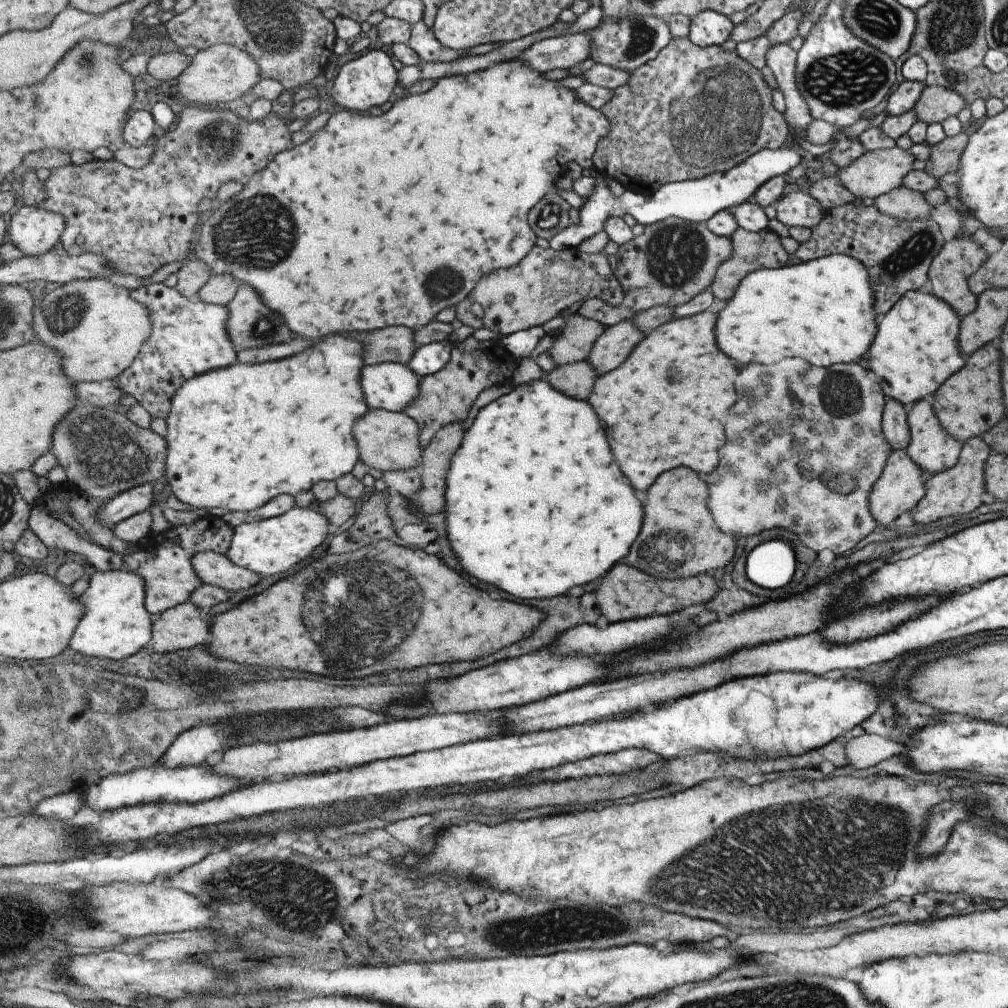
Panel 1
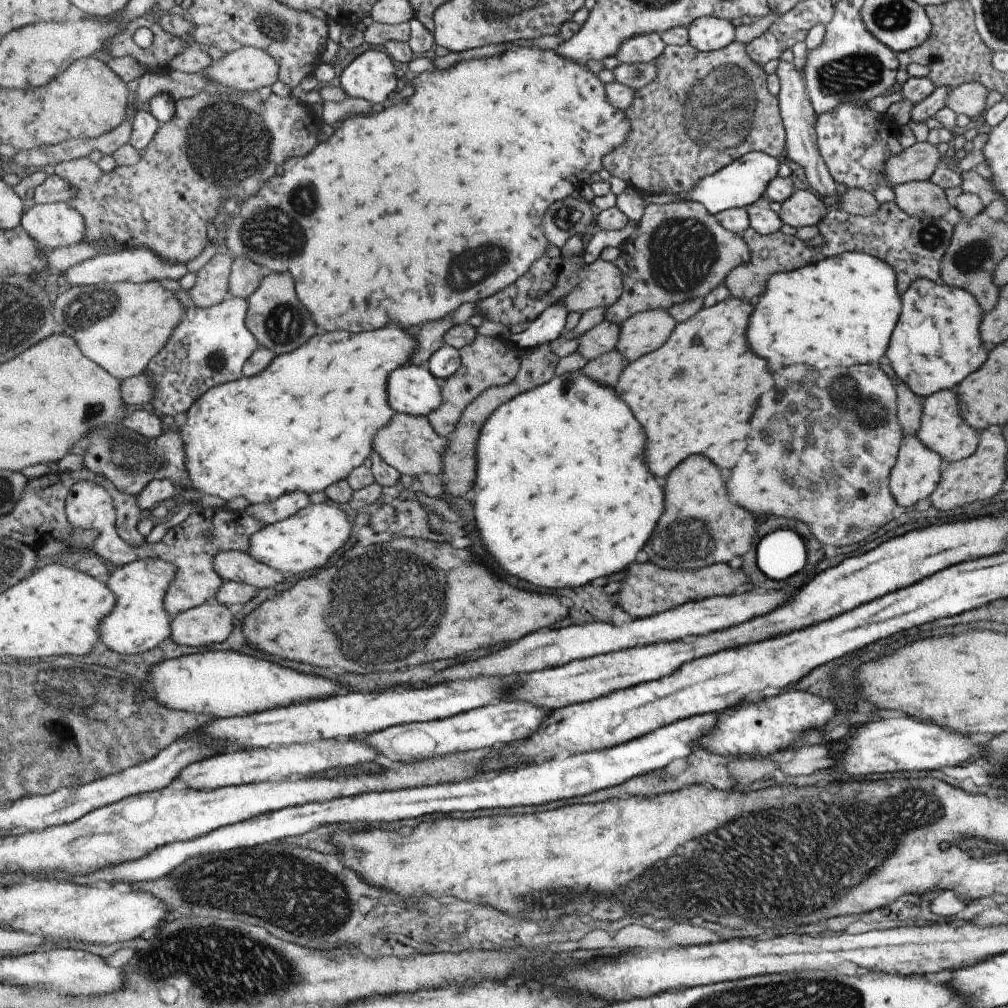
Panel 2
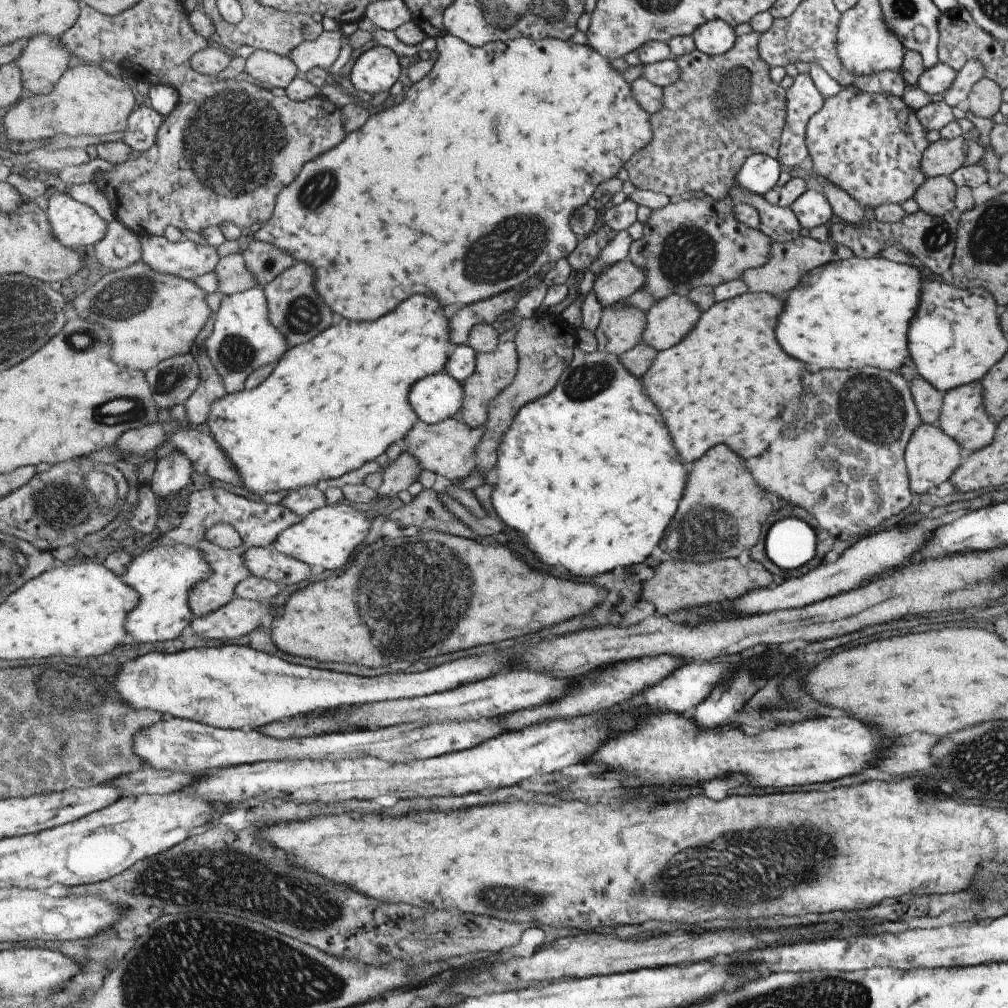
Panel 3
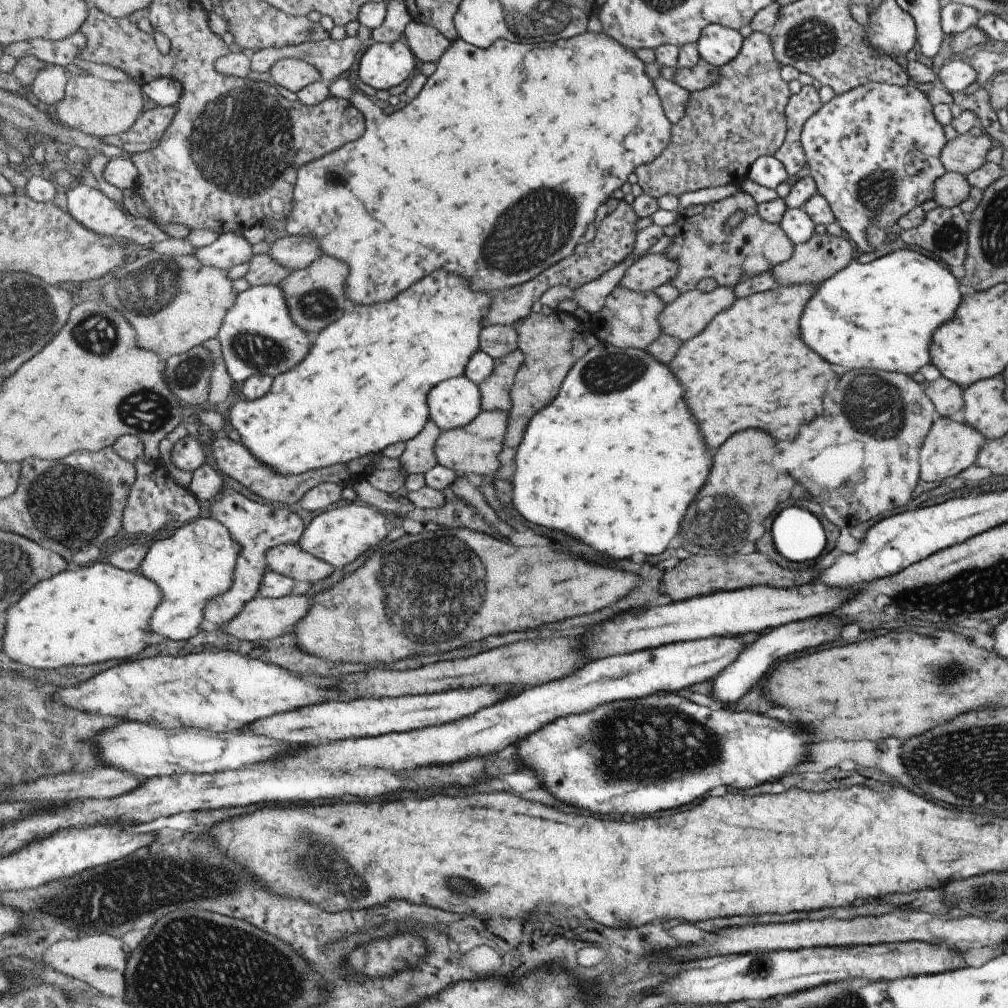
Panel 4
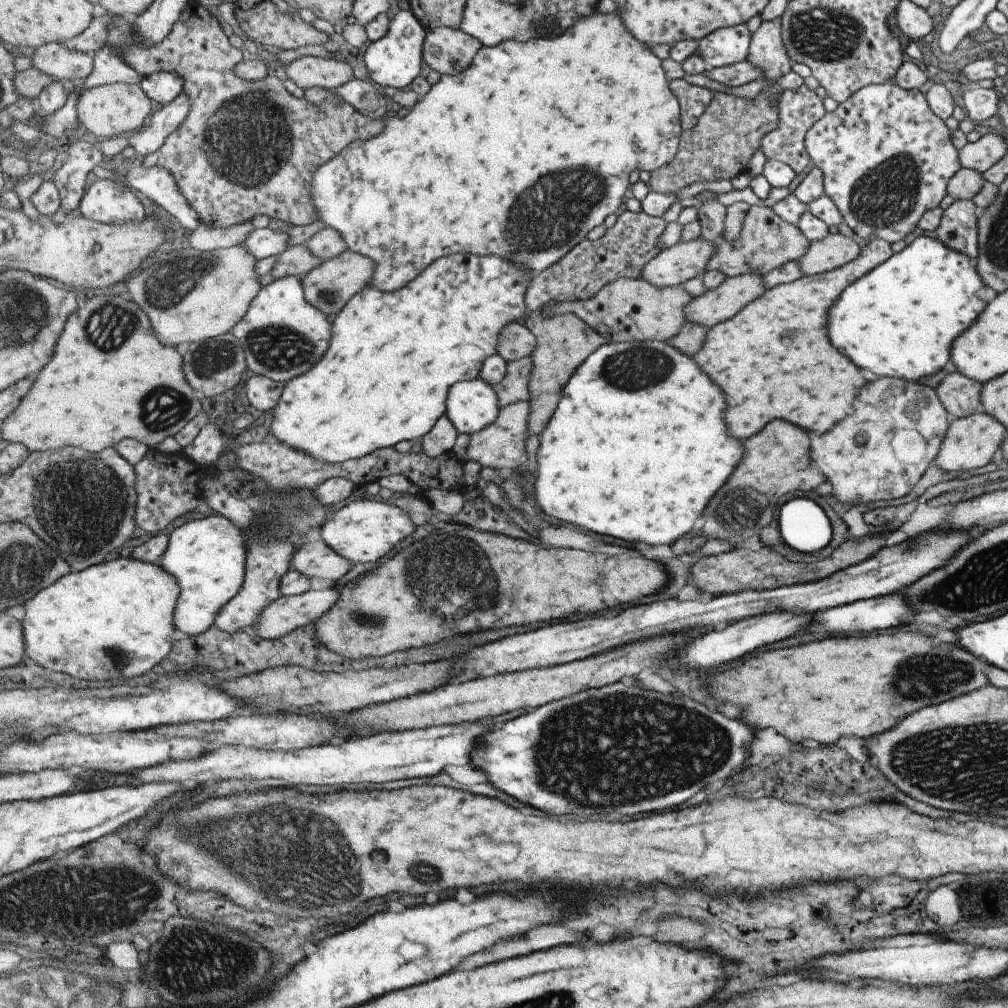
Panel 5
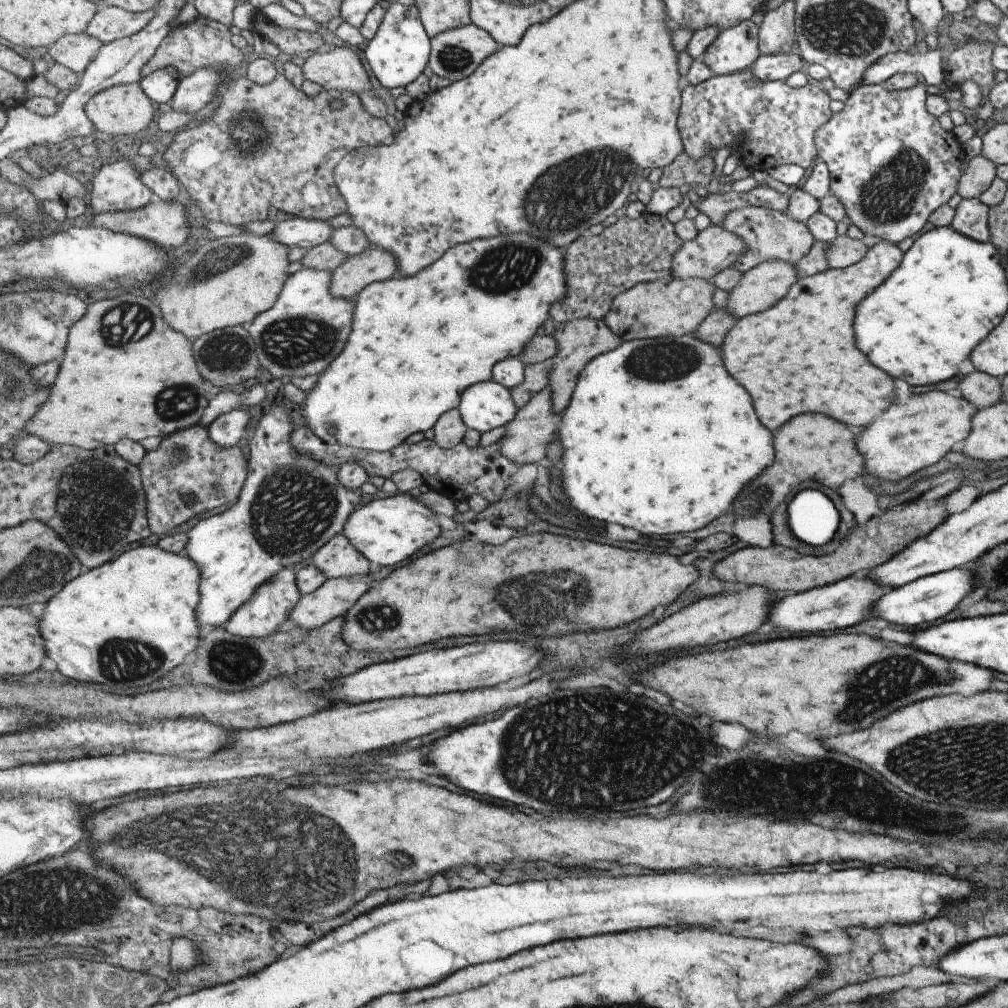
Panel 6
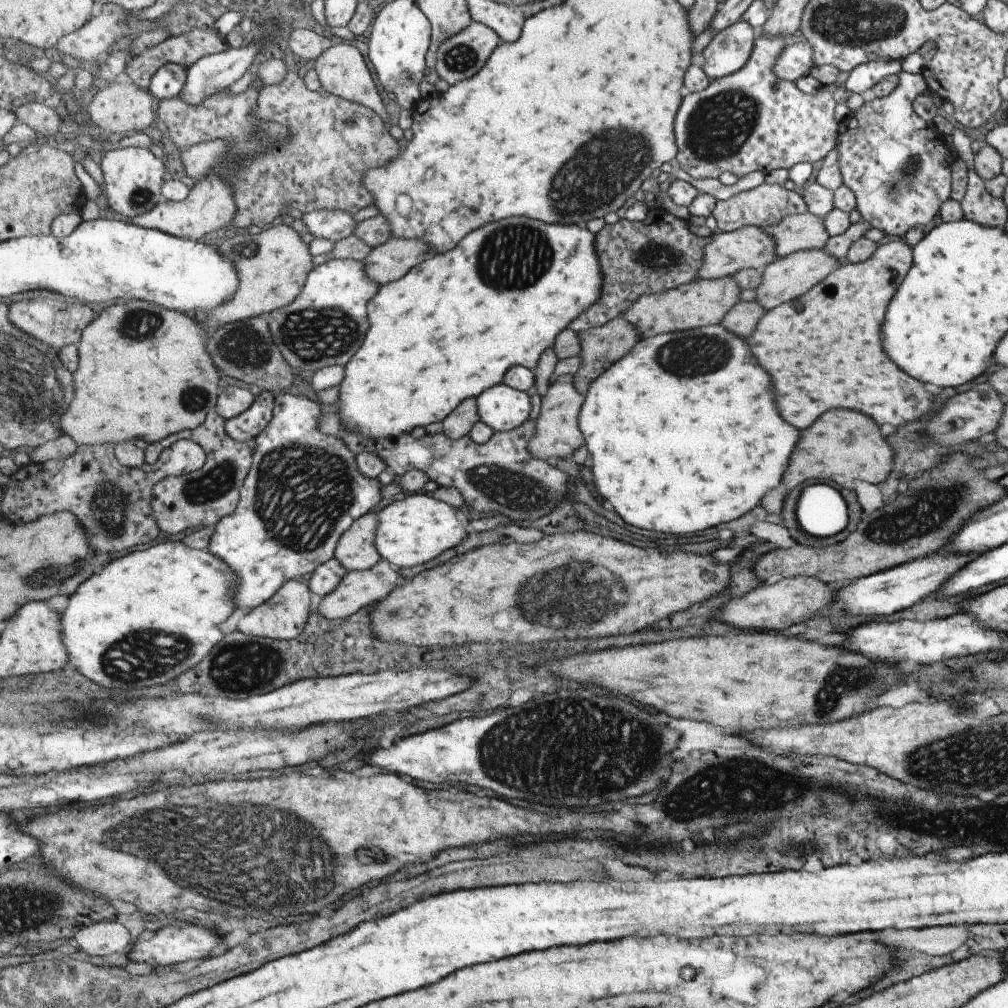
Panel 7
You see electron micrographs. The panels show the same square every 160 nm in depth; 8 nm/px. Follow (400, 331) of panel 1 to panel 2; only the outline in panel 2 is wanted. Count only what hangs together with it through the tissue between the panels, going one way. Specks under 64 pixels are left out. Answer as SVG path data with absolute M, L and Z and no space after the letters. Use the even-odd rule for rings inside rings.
M450 317L436 321L426 322L421 327L414 329L413 333L420 342L420 347L414 353L411 364L429 361L438 350L445 346L446 335L454 328L453 320Z

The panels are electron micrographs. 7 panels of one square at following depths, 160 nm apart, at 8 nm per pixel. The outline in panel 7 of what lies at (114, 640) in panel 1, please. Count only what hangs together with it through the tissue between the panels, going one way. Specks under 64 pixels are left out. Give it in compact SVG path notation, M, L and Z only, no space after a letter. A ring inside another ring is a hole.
M278 393L274 398L274 418L271 420L271 424L267 426L266 430L263 430L262 434L259 434L256 439L256 448L254 449L254 465L251 468L249 477L245 482L240 495L239 506L235 510L235 514L223 518L219 524L215 526L215 532L211 536L211 544L209 544L209 552L219 556L223 562L227 562L227 566L239 576L239 586L237 586L237 592L233 594L233 600L235 600L235 606L237 608L250 608L255 609L260 605L265 604L267 600L275 597L276 593L279 593L279 588L282 588L289 580L297 580L299 576L307 576L307 574L313 574L319 566L322 566L325 562L332 560L335 557L335 548L339 545L339 540L343 537L343 534L347 533L347 530L354 526L354 523L359 518L365 516L365 514L371 513L371 510L375 510L379 506L379 502L383 498L381 490L383 490L383 484L379 482L378 478L367 478L363 476L363 472L359 470L351 448L336 436L329 436L329 434L323 434L319 430L319 422L321 422L321 416L325 414L325 410L321 410L321 404L315 402L315 400L309 400L309 398L302 396L295 396L295 394Z

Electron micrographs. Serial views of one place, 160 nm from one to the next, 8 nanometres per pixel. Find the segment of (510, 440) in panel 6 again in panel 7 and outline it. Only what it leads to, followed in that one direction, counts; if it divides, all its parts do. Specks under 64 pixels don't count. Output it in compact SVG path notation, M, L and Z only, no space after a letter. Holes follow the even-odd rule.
M564 375L559 378L555 384L547 390L547 394L542 397L542 403L540 406L540 413L537 421L537 428L535 428L535 436L529 444L529 452L531 456L537 460L549 460L551 457L556 459L569 458L571 454L585 445L585 436L579 428L579 414L581 414L581 408L583 408L583 402L585 402L585 395L581 394L575 386L575 375Z

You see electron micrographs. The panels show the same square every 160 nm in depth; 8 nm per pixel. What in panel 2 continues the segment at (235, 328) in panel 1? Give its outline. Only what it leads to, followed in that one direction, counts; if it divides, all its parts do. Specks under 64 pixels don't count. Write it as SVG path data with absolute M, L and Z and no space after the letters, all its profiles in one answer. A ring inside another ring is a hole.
M272 272L263 279L260 287L250 296L248 301L250 302L248 327L259 339L261 346L267 347L277 355L297 350L299 346L307 344L317 332L311 311L307 310L307 306L299 298L295 280L289 272L283 272L283 274Z

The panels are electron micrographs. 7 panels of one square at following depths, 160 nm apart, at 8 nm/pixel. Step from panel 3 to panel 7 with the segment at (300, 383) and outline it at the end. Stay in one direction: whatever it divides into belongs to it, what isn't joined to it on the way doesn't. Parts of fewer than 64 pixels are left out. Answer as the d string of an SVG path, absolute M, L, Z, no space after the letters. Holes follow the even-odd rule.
M527 216L507 218L501 222L487 224L475 230L471 238L465 238L455 250L431 256L400 280L380 286L379 294L375 294L375 298L367 304L369 332L363 342L363 350L359 350L359 354L345 365L345 376L339 386L335 406L331 409L341 416L341 424L347 426L351 432L363 434L373 440L383 440L383 438L393 440L399 438L401 434L410 434L414 428L424 428L435 422L443 423L463 402L467 401L467 398L475 398L485 390L502 384L507 370L513 366L522 365L535 372L542 355L555 346L557 336L583 312L594 309L595 302L601 296L601 286L602 278L599 258L595 250L595 235L587 228L567 226L567 224L547 224L541 220L531 220Z

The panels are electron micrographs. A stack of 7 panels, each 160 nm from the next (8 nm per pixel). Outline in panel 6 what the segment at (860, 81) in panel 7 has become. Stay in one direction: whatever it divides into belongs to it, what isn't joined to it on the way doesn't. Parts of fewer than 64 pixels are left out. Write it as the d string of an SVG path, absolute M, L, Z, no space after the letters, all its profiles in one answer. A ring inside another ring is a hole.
M940 40L937 48L923 54L891 52L881 56L877 62L873 62L869 68L865 68L859 85L882 84L889 76L896 73L917 73L932 85L938 86L943 82L943 56L941 55L943 43L944 40Z

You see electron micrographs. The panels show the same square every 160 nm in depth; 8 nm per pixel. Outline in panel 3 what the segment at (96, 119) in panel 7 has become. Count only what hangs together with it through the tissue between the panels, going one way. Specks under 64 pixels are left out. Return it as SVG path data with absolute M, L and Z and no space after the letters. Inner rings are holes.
M74 63L58 82L53 93L19 100L3 116L3 135L8 140L37 142L57 134L107 136L125 132L138 98L131 87L110 75L100 64Z

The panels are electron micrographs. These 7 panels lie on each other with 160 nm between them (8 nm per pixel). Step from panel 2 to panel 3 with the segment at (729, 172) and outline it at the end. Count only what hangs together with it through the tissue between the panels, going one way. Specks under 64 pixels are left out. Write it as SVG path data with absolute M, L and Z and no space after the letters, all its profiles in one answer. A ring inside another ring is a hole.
M755 153L743 161L732 186L739 185L762 195L775 186L779 172L781 168L774 158L763 153Z

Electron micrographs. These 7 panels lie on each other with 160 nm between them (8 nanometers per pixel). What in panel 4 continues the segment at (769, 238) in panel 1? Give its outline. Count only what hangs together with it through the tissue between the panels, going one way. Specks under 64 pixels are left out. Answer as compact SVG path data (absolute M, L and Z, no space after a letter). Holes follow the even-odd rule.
M827 232L822 234L813 233L807 242L794 246L791 257L775 265L768 273L774 276L777 285L796 285L797 283L817 285L845 268L853 260L852 258L853 248L845 240L845 234L842 237L837 237Z

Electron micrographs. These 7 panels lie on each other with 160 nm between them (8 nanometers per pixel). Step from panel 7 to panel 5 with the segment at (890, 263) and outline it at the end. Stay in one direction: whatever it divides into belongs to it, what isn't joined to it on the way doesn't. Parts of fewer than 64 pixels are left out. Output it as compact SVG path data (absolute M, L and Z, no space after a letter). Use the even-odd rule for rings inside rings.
M871 238L860 253L847 264L824 273L803 275L790 283L775 285L759 298L748 302L735 316L709 328L703 346L691 358L701 370L709 374L709 378L723 390L723 394L727 394L727 424L731 426L731 434L735 434L738 439L749 438L775 418L795 422L797 426L803 424L805 430L819 434L827 432L829 428L833 428L833 424L853 414L851 402L855 400L859 388L869 381L859 376L857 366L843 358L843 354L839 354L829 344L827 313L846 286L885 262L891 255L888 242Z

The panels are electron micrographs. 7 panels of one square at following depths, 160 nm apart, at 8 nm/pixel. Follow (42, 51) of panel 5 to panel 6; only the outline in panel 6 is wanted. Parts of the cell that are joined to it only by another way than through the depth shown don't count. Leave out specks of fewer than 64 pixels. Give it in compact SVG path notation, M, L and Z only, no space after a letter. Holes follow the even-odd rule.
M85 31L63 36L48 48L48 54L57 64L73 70L75 74L84 74L103 46L101 40Z

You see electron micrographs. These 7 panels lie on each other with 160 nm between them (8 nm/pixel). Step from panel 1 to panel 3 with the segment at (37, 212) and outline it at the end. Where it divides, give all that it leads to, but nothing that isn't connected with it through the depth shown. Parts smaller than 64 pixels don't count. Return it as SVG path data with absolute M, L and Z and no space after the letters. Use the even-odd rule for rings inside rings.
M67 191L50 193L47 212L55 236L64 245L77 250L96 246L106 237L110 228L110 222L96 208L79 202Z

